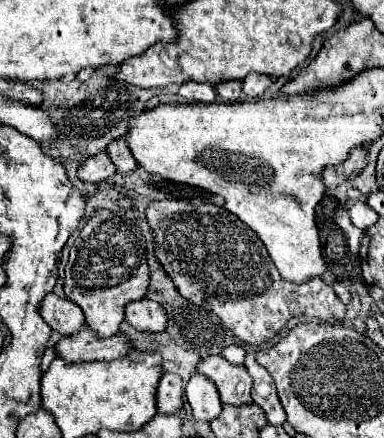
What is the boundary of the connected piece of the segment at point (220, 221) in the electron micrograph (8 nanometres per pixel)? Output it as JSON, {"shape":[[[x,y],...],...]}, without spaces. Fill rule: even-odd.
{"shape":[[[160,200],[152,202],[146,214],[156,240],[156,258],[168,270],[178,292],[196,306],[212,310],[242,342],[266,344],[280,334],[290,318],[298,316],[332,324],[344,320],[346,306],[332,286],[320,278],[306,284],[282,280],[262,240],[226,208],[210,202],[186,206],[180,200]]]}

